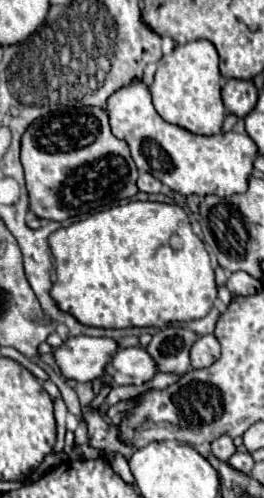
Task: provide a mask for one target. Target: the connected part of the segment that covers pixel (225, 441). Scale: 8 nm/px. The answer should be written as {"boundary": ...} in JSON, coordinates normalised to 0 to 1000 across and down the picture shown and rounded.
{"boundary":[[[833,876],[826,884],[803,888],[803,912],[841,928],[864,928],[886,908],[894,908],[894,896],[871,876]]]}

